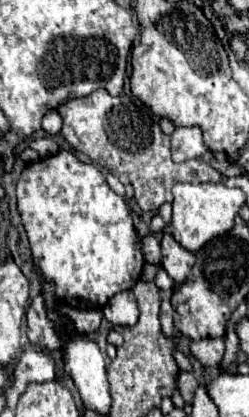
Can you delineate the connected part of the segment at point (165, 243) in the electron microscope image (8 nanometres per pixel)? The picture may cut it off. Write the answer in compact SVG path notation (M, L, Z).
M164 231L160 245L162 245L162 267L178 285L182 285L184 279L188 277L188 271L194 267L196 261L194 255L186 251L182 245L178 245L168 231Z

